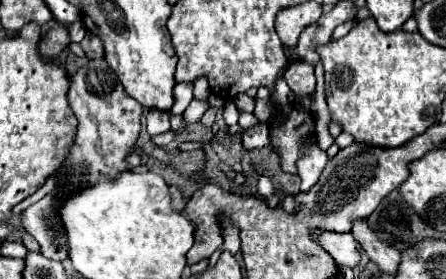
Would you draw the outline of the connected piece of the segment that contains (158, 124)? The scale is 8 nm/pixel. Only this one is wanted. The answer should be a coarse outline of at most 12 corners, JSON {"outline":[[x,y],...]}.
{"outline":[[149,110],[147,132],[151,136],[169,132],[169,114]]}

